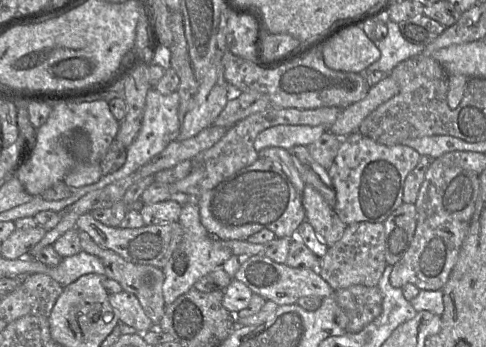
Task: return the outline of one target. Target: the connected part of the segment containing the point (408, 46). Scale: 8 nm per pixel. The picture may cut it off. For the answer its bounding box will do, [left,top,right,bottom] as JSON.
[361,17,425,78]

